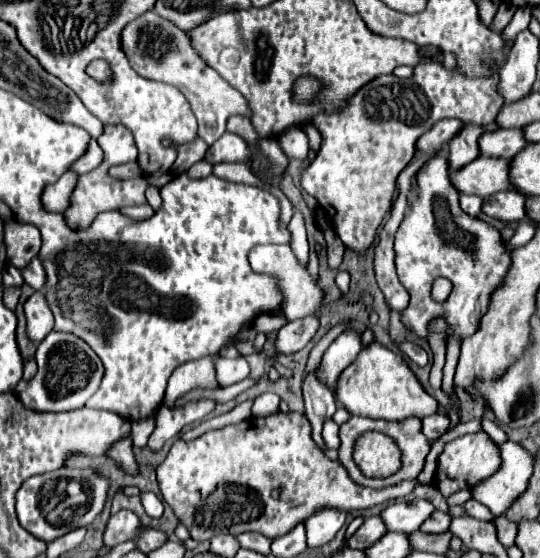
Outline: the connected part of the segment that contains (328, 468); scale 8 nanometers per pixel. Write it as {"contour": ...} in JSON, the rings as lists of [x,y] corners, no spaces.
{"contour":[[[276,412],[266,418],[252,416],[240,424],[206,432],[190,442],[176,440],[166,460],[156,468],[156,474],[164,500],[174,510],[176,518],[190,530],[190,538],[196,542],[212,540],[212,536],[218,534],[238,536],[242,532],[260,532],[274,540],[292,530],[298,522],[310,518],[322,506],[340,508],[344,512],[370,508],[400,496],[408,496],[416,486],[414,480],[402,480],[396,486],[374,490],[352,482],[348,472],[340,468],[338,462],[326,458],[324,452],[314,444],[308,418],[298,412]]]}

